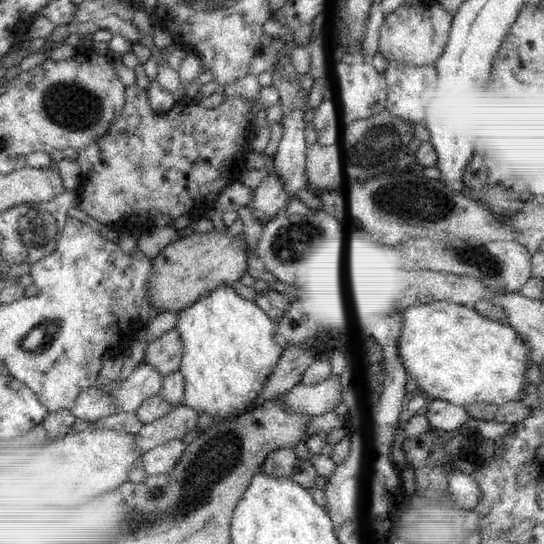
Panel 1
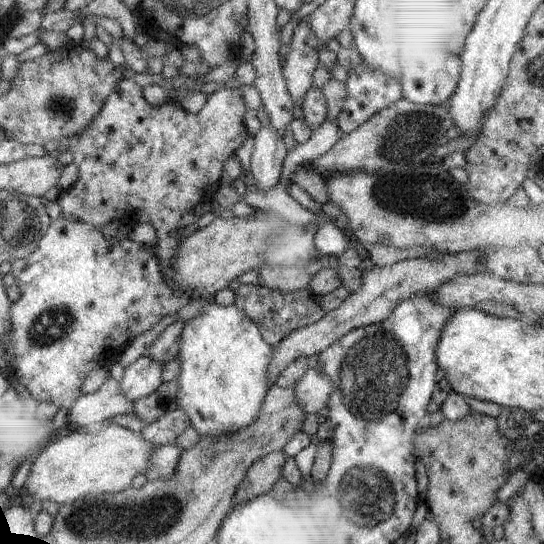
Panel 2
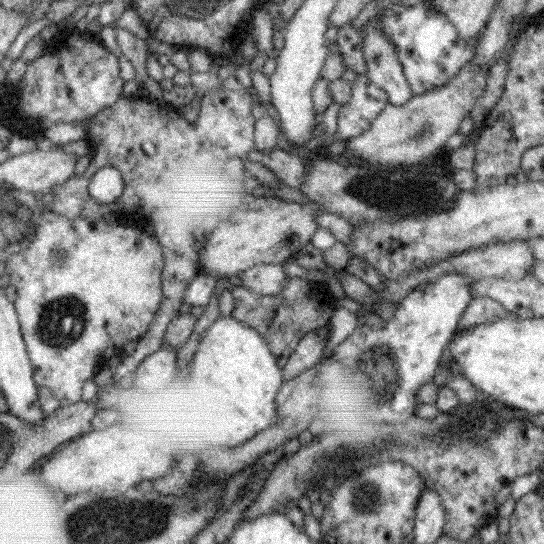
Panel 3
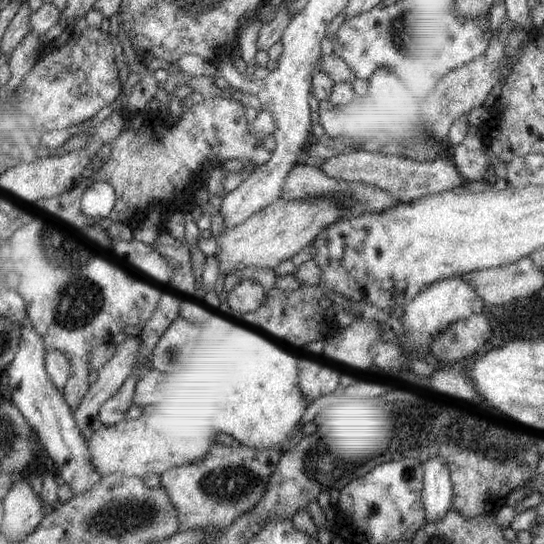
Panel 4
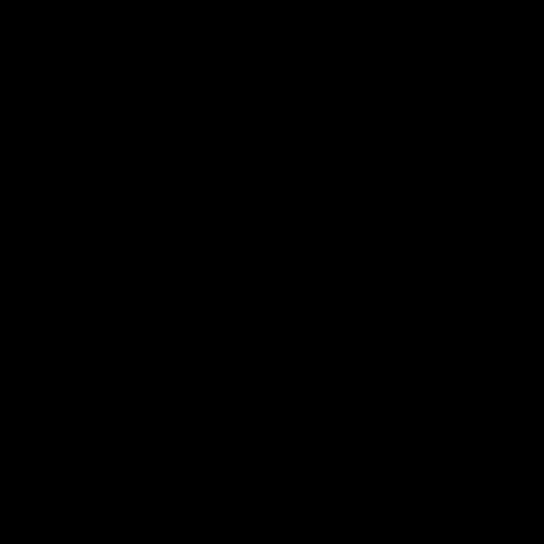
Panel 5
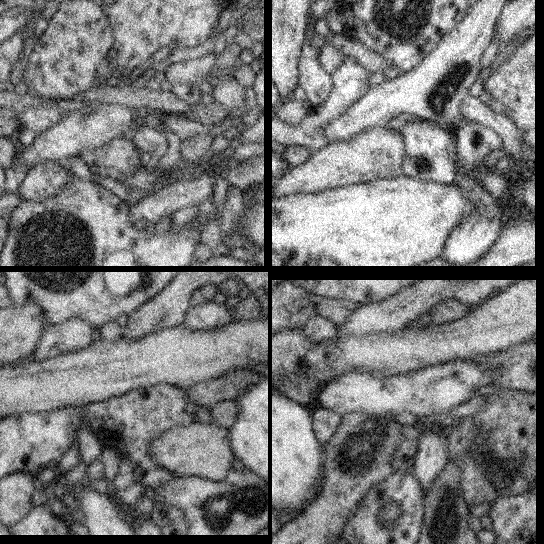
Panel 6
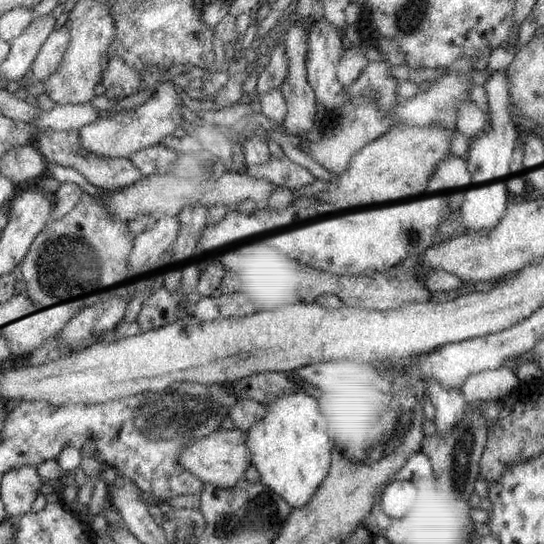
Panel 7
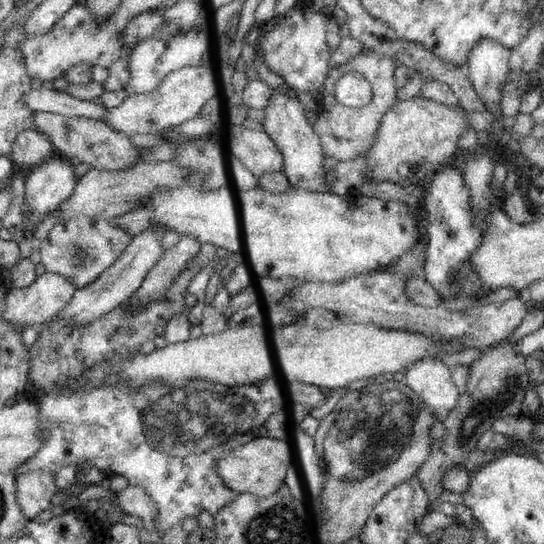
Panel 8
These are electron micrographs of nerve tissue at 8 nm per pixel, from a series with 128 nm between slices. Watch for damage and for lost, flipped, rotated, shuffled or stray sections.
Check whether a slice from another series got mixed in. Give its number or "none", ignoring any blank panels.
none

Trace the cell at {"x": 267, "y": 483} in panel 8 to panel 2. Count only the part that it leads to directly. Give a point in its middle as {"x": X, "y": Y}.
{"x": 79, "y": 463}

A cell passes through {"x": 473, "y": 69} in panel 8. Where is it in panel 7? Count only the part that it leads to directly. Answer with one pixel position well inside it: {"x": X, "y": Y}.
{"x": 487, "y": 160}

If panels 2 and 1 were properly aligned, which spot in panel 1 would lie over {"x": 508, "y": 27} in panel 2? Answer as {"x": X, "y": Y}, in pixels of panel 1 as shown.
{"x": 491, "y": 27}

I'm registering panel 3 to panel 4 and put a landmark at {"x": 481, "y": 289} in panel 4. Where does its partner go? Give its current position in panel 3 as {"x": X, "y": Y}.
{"x": 489, "y": 271}

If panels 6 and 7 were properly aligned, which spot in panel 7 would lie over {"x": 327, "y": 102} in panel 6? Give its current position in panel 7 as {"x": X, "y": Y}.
{"x": 340, "y": 119}

